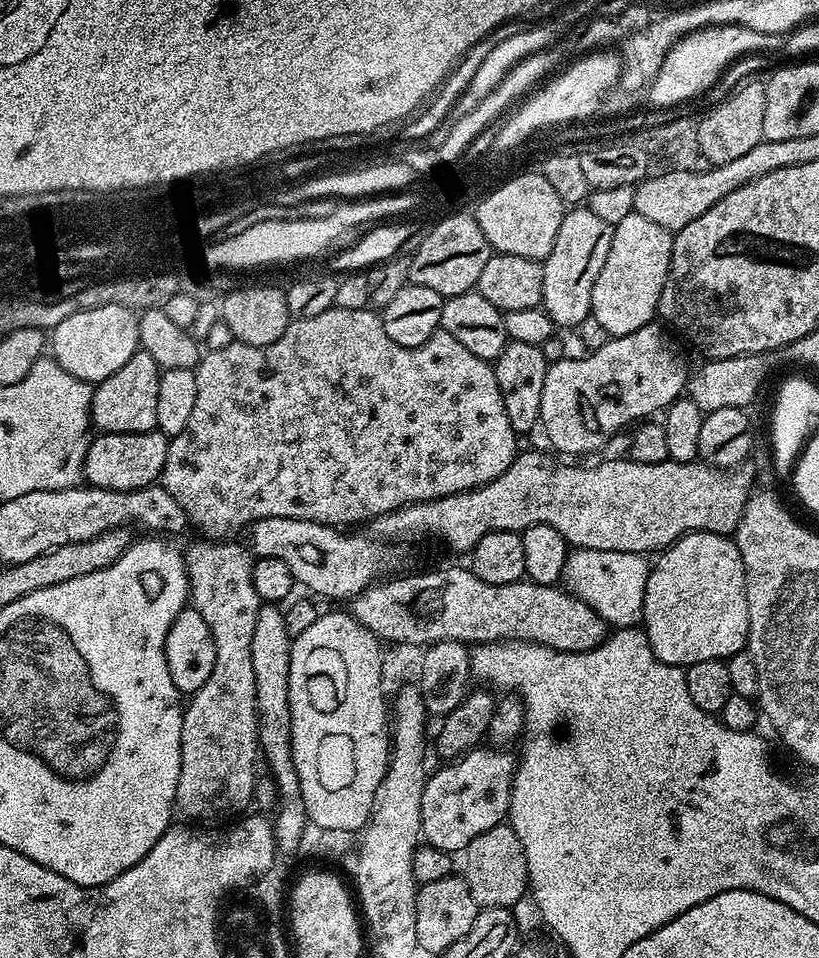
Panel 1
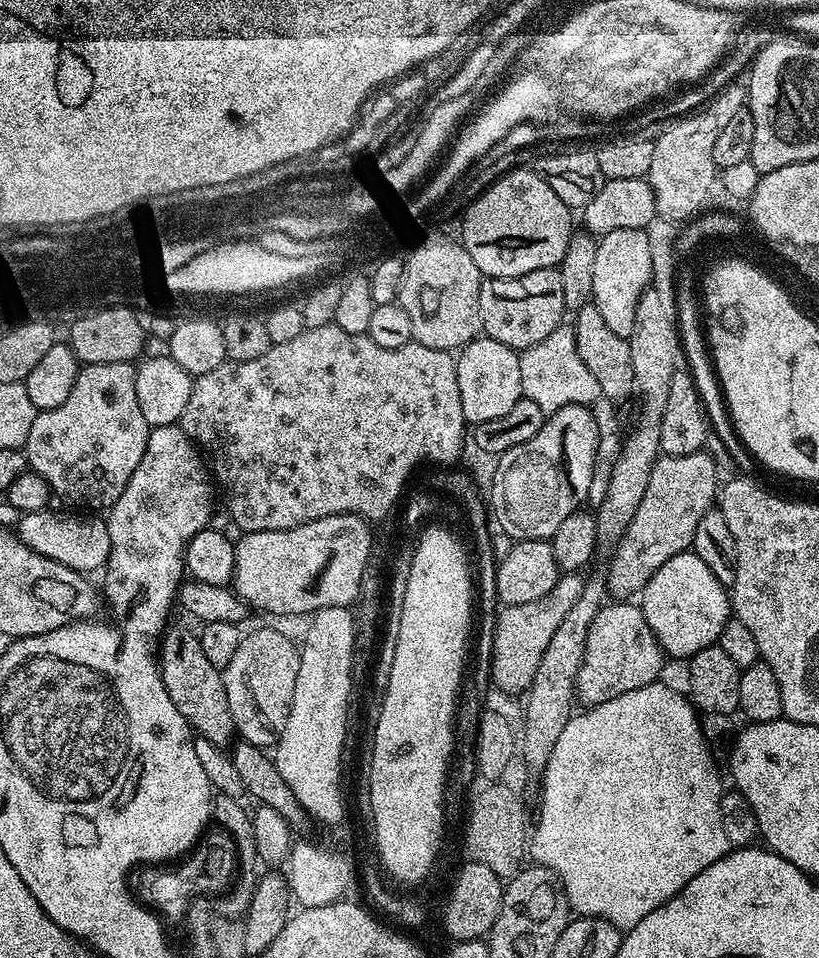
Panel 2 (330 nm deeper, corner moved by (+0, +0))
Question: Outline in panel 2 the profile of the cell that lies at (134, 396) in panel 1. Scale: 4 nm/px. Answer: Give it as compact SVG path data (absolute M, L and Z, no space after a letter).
M132 362L85 364L81 367L78 378L74 382L74 390L70 390L70 394L66 397L66 402L62 402L62 406L58 406L54 410L46 410L45 412L37 411L34 418L34 426L30 426L30 434L26 438L22 451L28 458L29 469L38 473L48 483L48 487L52 489L57 497L61 496L62 499L69 500L72 504L81 504L84 510L100 510L96 508L108 510L111 509L113 504L118 502L122 490L126 490L134 470L138 470L138 462L142 462L142 454L146 454L146 442L148 441L148 433L150 431L150 425L146 422L146 418L142 418L142 409L138 406L138 394L134 394L135 377L136 364Z

